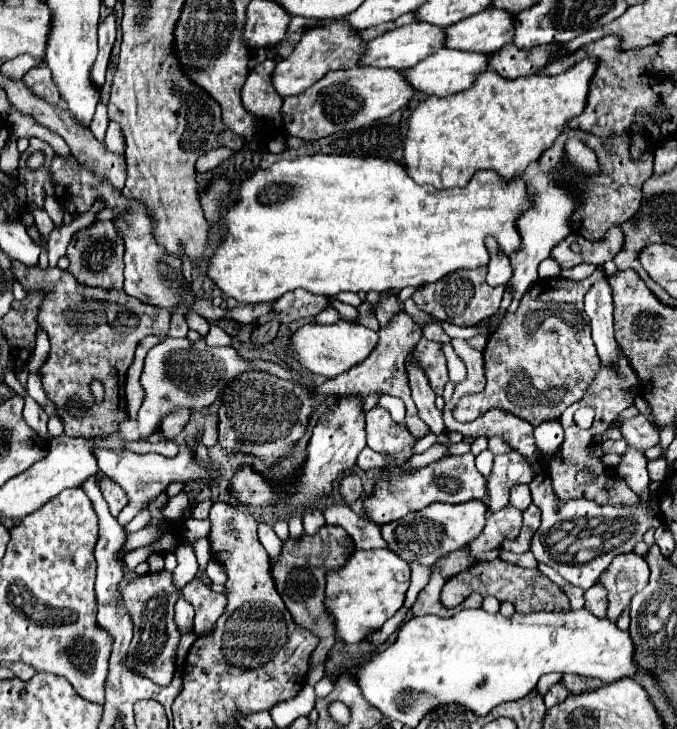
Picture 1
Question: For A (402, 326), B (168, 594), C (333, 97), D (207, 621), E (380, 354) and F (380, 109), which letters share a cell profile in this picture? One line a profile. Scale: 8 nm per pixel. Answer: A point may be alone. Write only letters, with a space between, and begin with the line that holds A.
A E
B
C F
D

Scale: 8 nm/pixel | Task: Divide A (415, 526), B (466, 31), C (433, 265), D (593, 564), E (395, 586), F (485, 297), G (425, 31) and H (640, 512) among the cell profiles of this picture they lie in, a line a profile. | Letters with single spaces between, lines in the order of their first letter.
A
B
C
D H
E
F
G

